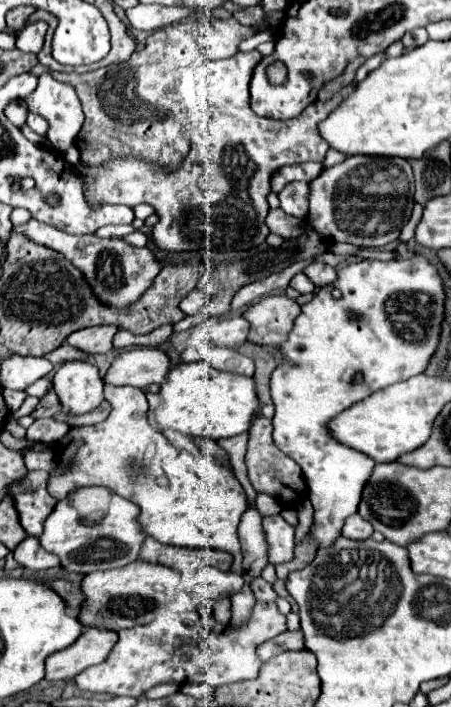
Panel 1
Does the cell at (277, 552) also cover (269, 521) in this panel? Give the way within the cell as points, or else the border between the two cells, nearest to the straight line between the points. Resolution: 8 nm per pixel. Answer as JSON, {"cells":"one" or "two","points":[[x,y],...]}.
{"cells":"one","points":[[275,537]]}

